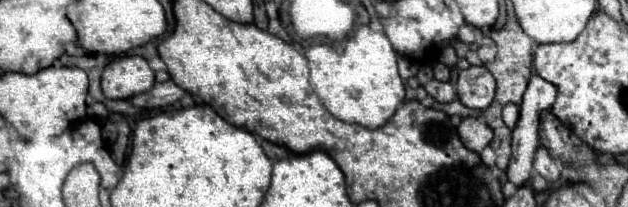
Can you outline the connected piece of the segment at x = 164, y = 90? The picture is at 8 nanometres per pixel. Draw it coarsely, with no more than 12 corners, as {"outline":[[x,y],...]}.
{"outline":[[172,80],[136,94],[138,108],[164,108],[184,92]]}

